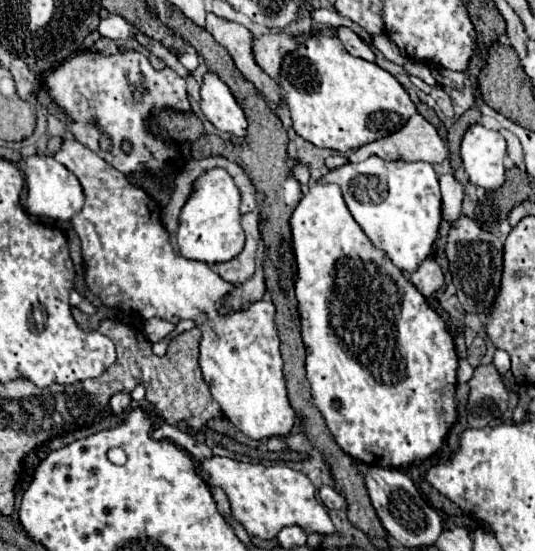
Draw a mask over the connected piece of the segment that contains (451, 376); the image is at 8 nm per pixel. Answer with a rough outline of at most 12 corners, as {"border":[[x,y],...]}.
{"border":[[341,187],[291,217],[315,405],[377,467],[457,423],[445,321]]}

